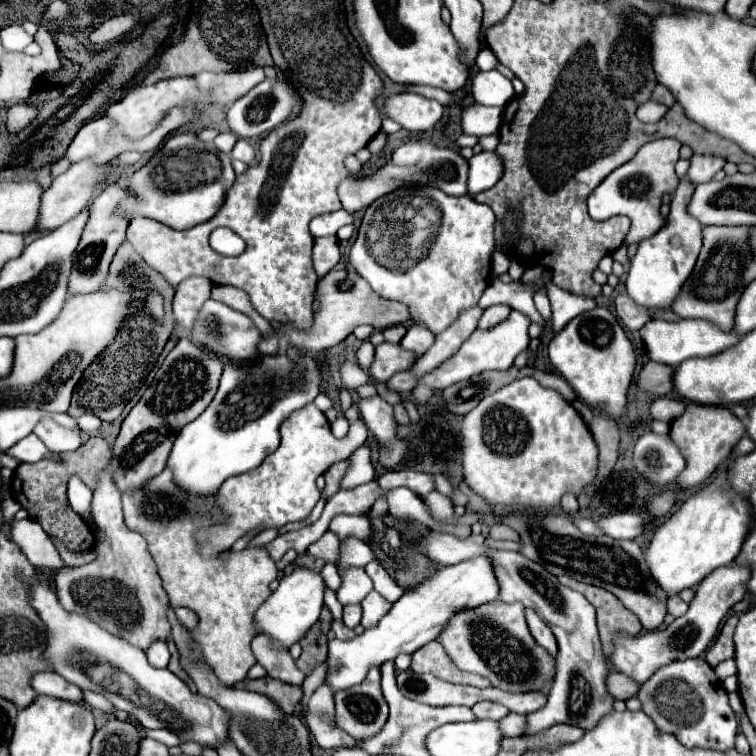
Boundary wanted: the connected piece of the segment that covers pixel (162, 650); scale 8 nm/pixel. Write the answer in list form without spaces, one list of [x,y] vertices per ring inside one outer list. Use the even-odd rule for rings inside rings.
[[[158,639],[158,641],[154,641],[154,643],[148,647],[146,655],[148,655],[150,665],[154,665],[154,667],[168,667],[168,661],[170,661],[168,641],[166,641],[166,639]]]

